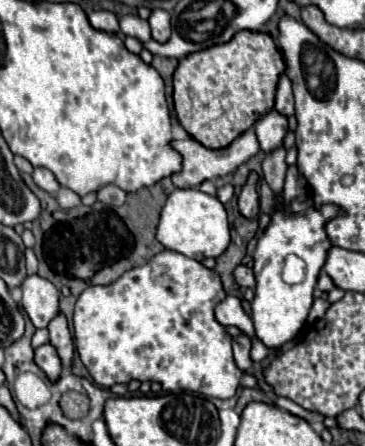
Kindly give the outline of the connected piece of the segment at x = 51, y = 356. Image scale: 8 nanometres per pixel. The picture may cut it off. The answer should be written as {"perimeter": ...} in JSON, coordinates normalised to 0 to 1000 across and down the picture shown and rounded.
{"perimeter":[[[137,767],[93,785],[93,812],[137,848],[137,857],[153,857],[164,848],[170,812],[164,812],[164,798],[159,798],[153,780]]]}

